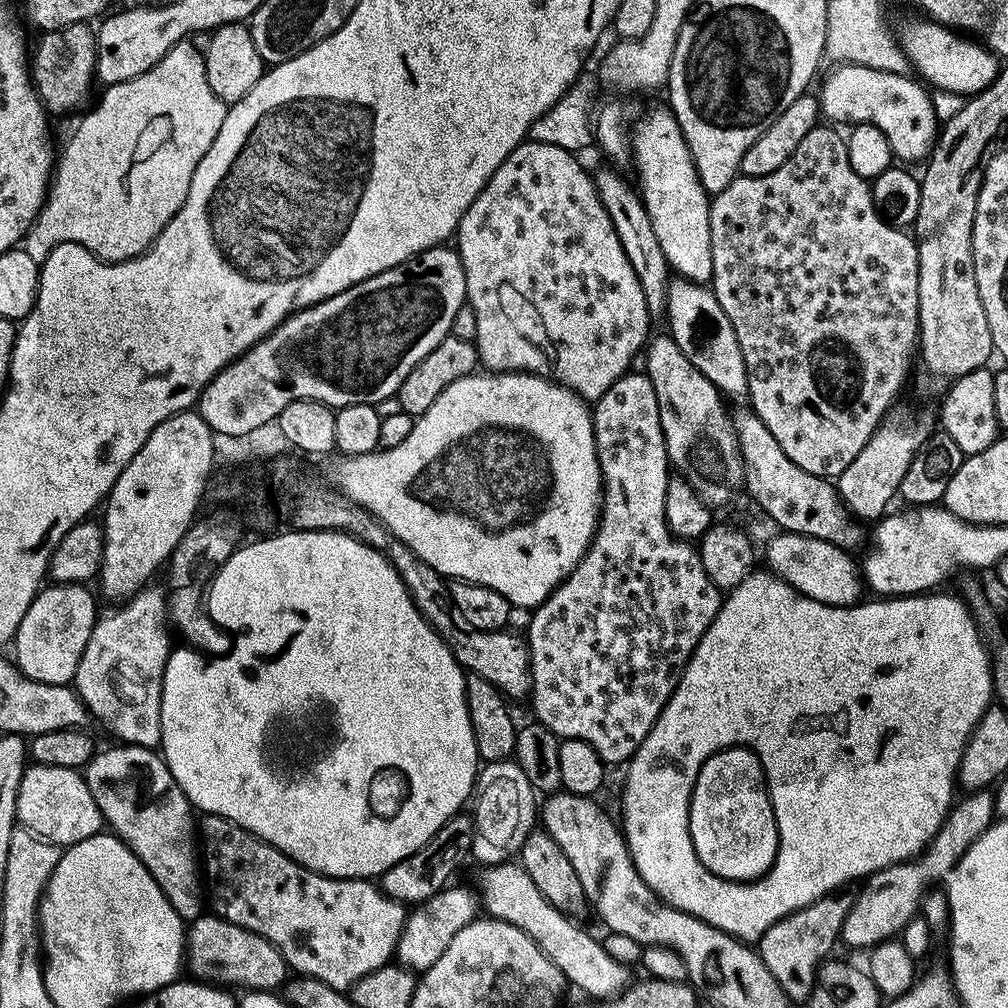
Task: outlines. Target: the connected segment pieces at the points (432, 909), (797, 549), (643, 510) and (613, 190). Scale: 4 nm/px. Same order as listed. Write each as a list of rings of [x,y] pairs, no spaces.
[[[455,886],[445,888],[444,891],[434,894],[434,898],[422,902],[407,913],[404,929],[398,938],[395,959],[403,967],[417,974],[423,974],[427,968],[434,966],[434,962],[438,962],[438,958],[442,958],[442,950],[450,946],[454,934],[458,934],[462,926],[477,919],[477,916],[478,896],[473,889],[471,892],[468,888],[455,888]]]
[[[781,531],[768,544],[768,564],[772,575],[779,576],[796,592],[835,608],[850,608],[861,599],[862,572],[845,549],[822,538],[799,536]]]
[[[632,370],[619,376],[614,382],[614,386],[610,386],[610,390],[606,390],[606,394],[595,401],[592,412],[592,429],[596,439],[596,457],[600,463],[602,477],[600,519],[584,556],[572,567],[572,573],[565,580],[561,580],[558,587],[534,609],[531,613],[532,621],[528,624],[528,632],[526,631],[528,667],[532,670],[530,701],[532,700],[532,708],[536,711],[535,719],[548,727],[556,737],[566,740],[581,740],[594,746],[598,758],[602,758],[605,765],[608,766],[620,763],[623,765],[631,760],[638,750],[638,746],[642,746],[646,734],[650,734],[654,722],[658,722],[658,714],[662,714],[666,702],[674,694],[680,681],[680,675],[684,673],[685,666],[690,662],[702,634],[706,634],[710,622],[714,622],[722,603],[721,589],[716,588],[714,582],[710,582],[710,574],[706,574],[706,570],[702,566],[699,551],[689,541],[673,536],[668,529],[664,507],[668,497],[670,465],[660,425],[658,398],[654,394],[654,386],[648,375],[643,371],[636,371]]]
[[[604,168],[600,173],[595,173],[594,179],[598,198],[602,198],[602,206],[606,206],[606,214],[610,214],[610,222],[614,222],[618,242],[622,242],[622,250],[626,250],[626,258],[630,258],[630,266],[634,266],[634,274],[638,274],[642,294],[646,294],[648,315],[652,318],[663,317],[668,311],[670,269],[662,246],[658,246],[658,237],[654,234],[650,214],[643,200],[640,199],[637,189],[633,185],[631,188],[618,173]]]

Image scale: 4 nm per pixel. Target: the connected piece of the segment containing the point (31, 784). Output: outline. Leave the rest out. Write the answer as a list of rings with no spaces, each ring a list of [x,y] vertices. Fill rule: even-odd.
[[[35,762],[25,769],[16,792],[16,819],[29,833],[59,848],[72,847],[88,837],[99,835],[105,825],[86,779],[77,769]]]

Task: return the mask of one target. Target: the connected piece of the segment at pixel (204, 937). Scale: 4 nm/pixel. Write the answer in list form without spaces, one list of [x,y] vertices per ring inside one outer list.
[[[201,914],[196,920],[191,921],[186,932],[186,964],[192,967],[193,977],[204,982],[211,982],[216,986],[229,986],[251,990],[253,992],[272,992],[289,979],[290,969],[274,945],[266,938],[246,930],[242,926],[234,926],[234,922],[226,922],[222,917],[215,914]]]

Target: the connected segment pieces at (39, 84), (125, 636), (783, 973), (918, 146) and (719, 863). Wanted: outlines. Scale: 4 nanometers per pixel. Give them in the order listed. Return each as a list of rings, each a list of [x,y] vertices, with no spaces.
[[[91,23],[71,24],[65,28],[58,28],[55,32],[44,32],[41,40],[34,44],[34,51],[30,56],[30,75],[40,101],[44,103],[49,113],[72,112],[80,108],[88,100],[92,92],[92,84],[96,78],[96,34]]]
[[[152,587],[141,588],[136,595],[129,596],[119,606],[113,607],[116,608],[113,612],[108,612],[105,616],[103,613],[97,619],[85,652],[78,662],[74,687],[88,707],[89,713],[95,719],[97,716],[98,719],[104,720],[117,736],[117,741],[156,750],[160,748],[162,738],[162,686],[170,643],[168,644],[169,629],[166,627],[168,601],[165,593],[162,594]]]
[[[852,886],[835,888],[822,898],[794,910],[786,918],[774,922],[762,934],[758,951],[766,970],[774,974],[791,1003],[804,1001],[815,991],[821,964],[833,955],[832,947],[840,940],[846,914],[854,910],[857,889]]]
[[[841,64],[833,69],[818,91],[820,110],[825,117],[837,120],[832,121],[837,125],[844,124],[847,120],[852,126],[873,124],[878,130],[882,130],[897,161],[927,161],[936,144],[938,117],[933,97],[928,97],[929,89],[923,83],[915,84],[911,75],[903,72],[883,72],[870,66]]]
[[[737,745],[703,763],[692,788],[688,825],[698,860],[716,877],[751,883],[771,871],[780,839],[764,768],[754,752]]]

